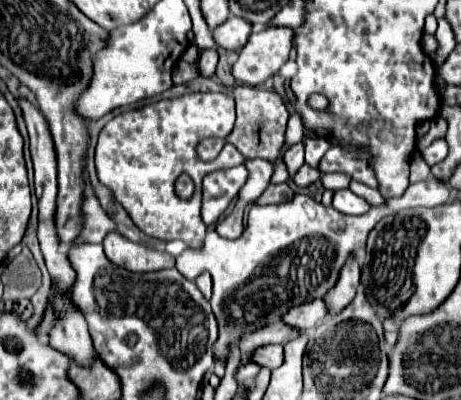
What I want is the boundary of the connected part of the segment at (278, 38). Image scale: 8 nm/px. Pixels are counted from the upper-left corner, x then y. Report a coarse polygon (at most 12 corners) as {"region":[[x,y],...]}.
{"region":[[292,29],[252,33],[232,67],[262,85],[288,61]]}

